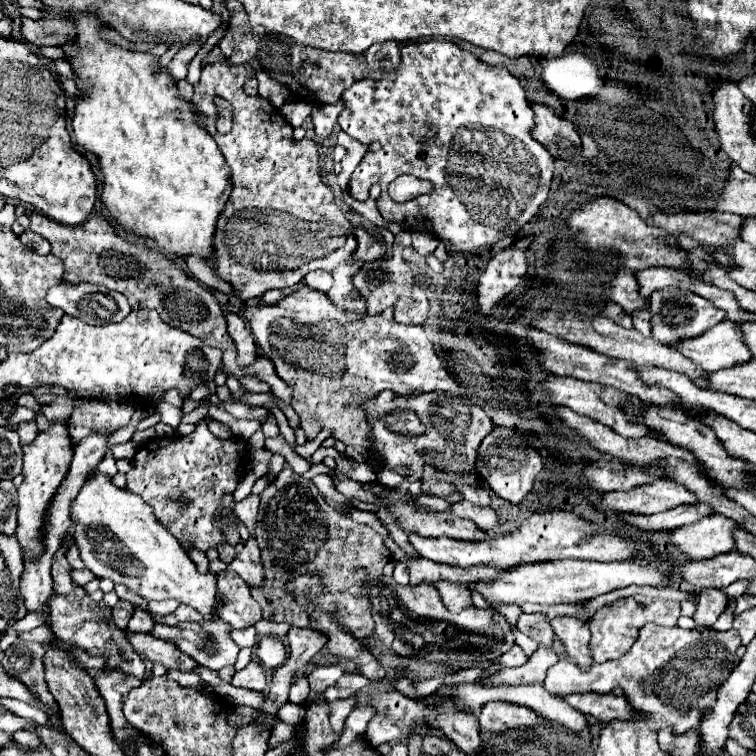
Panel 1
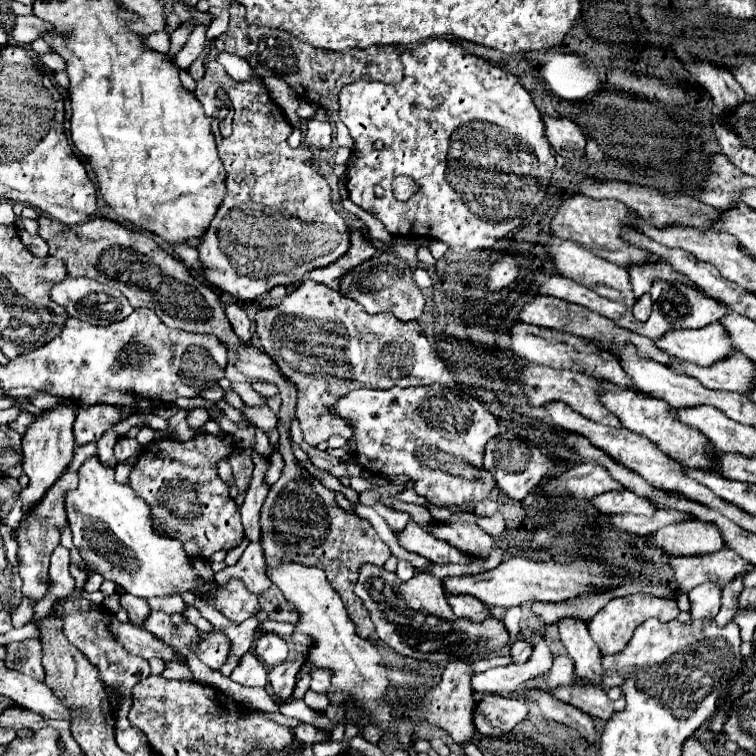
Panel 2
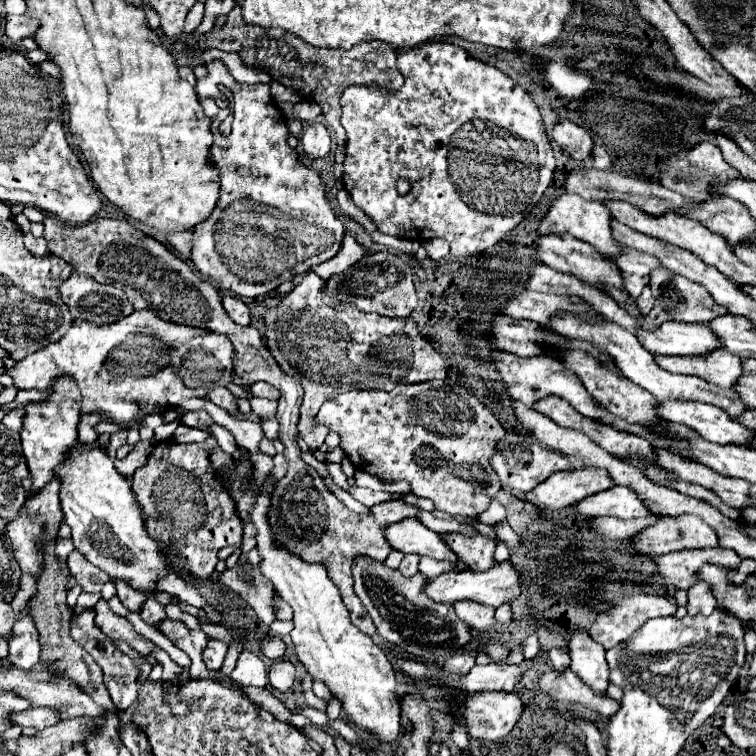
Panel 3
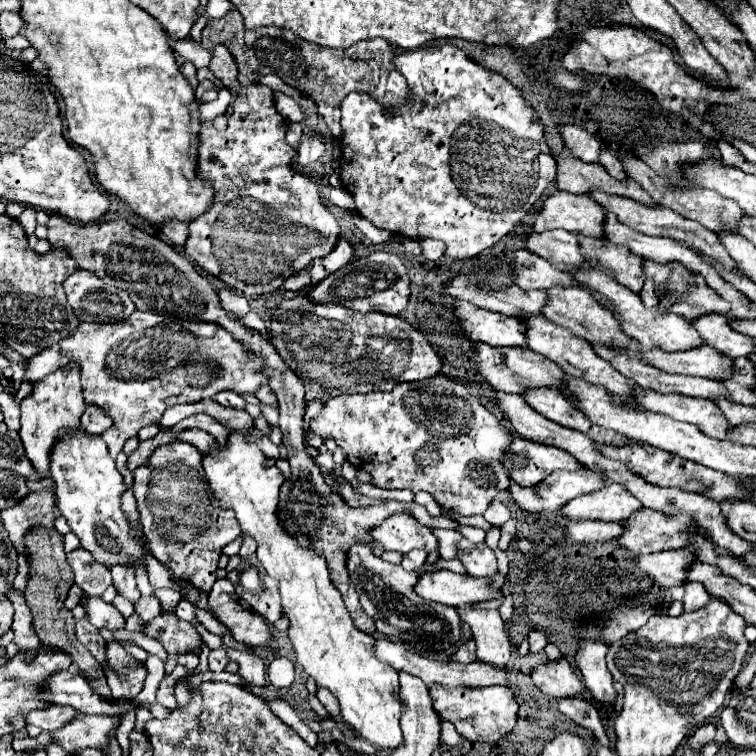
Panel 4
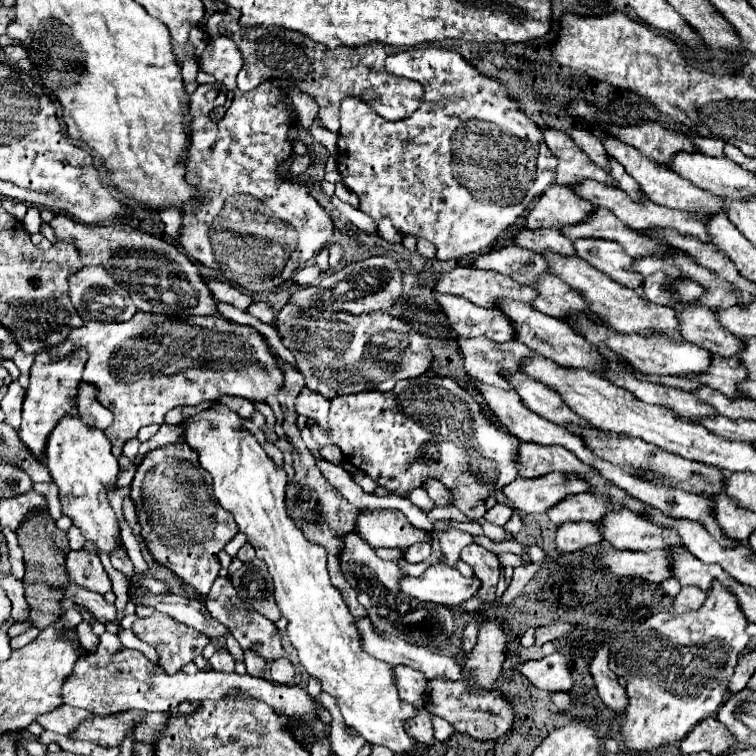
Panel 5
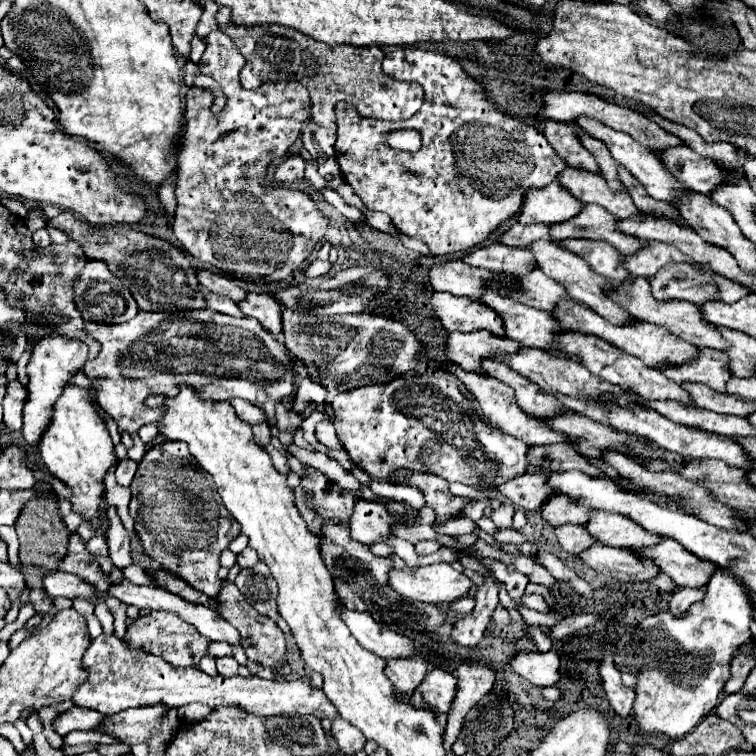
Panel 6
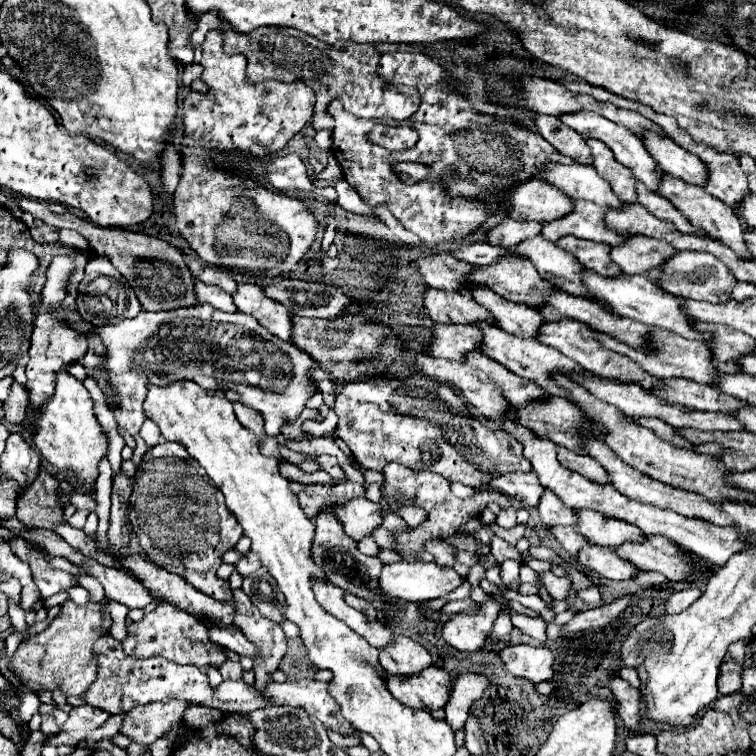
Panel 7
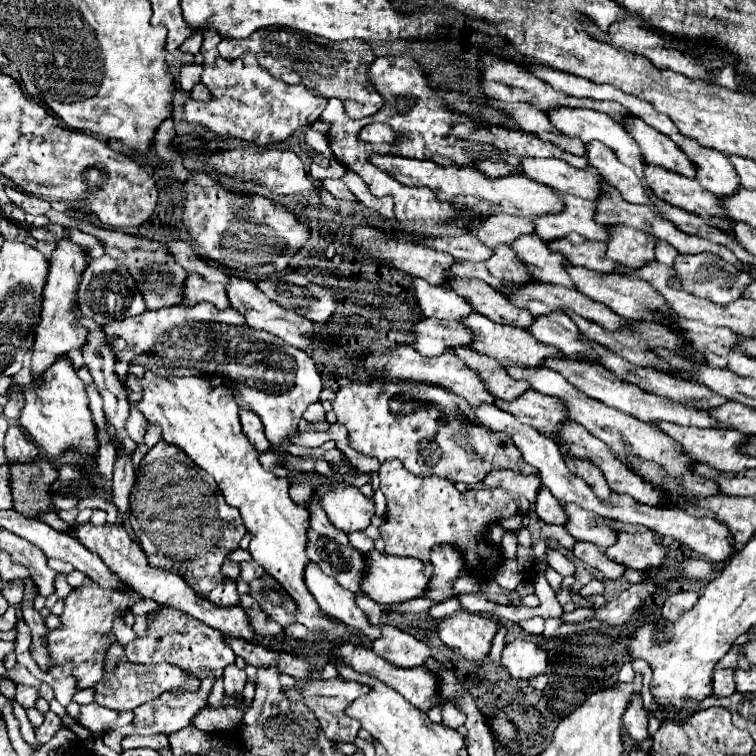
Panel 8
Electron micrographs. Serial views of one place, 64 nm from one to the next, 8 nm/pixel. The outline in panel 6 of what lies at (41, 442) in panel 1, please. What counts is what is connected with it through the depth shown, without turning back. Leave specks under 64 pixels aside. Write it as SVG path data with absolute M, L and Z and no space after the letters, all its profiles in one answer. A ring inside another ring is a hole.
M46 336L40 338L36 342L32 342L32 358L28 362L28 400L24 406L24 426L22 426L22 434L24 440L30 446L36 446L40 440L40 434L48 428L50 420L52 420L52 406L58 400L62 388L72 380L74 372L82 370L84 362L86 362L86 354L88 354L88 346L82 340L76 338L68 338L68 336Z

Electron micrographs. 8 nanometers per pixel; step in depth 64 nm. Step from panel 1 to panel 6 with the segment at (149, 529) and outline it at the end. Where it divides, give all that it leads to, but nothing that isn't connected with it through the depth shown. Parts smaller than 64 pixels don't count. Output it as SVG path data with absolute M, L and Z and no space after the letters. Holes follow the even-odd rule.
M66 384L62 396L54 404L54 416L46 432L40 436L38 452L46 468L58 476L70 490L72 490L72 508L74 512L80 512L84 520L92 520L94 530L100 526L108 528L108 518L98 518L98 504L102 500L102 480L108 472L108 468L114 464L114 448L112 438L102 424L100 416L90 404L90 396L86 388L80 388L76 384Z

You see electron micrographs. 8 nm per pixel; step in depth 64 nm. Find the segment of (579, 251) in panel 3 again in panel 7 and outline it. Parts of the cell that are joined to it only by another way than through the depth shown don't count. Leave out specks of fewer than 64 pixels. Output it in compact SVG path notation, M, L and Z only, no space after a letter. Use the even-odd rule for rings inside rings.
M504 218L500 224L496 224L492 230L488 230L486 240L492 246L502 246L502 248L514 248L518 242L538 236L540 234L540 222L534 220L512 220Z

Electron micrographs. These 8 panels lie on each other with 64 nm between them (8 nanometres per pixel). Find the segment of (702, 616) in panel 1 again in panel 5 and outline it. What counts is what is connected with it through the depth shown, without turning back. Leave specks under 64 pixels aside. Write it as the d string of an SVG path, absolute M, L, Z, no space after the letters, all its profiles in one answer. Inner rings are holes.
M686 586L680 590L680 594L674 598L674 614L684 614L686 610L692 610L692 608L700 608L706 600L706 594L696 588L696 586Z

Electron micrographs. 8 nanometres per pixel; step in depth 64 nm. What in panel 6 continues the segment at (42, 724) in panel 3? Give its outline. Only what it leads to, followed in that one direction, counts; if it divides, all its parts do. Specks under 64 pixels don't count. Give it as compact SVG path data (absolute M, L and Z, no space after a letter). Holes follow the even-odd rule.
M74 706L68 712L54 718L54 728L60 734L68 734L72 730L94 730L100 726L100 720L104 720L104 716L100 716L100 712L92 712L90 708Z

